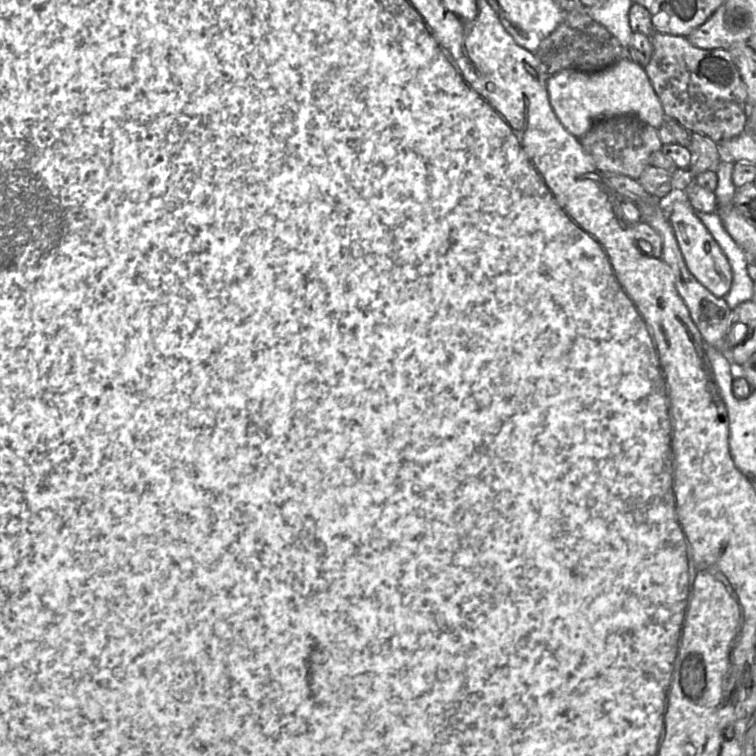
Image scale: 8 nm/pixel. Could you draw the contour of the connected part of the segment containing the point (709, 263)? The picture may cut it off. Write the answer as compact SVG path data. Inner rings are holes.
M688 196L687 202L676 200L673 203L669 221L681 254L691 274L714 296L723 298L731 287L731 266L718 243L695 214L695 210L691 206Z

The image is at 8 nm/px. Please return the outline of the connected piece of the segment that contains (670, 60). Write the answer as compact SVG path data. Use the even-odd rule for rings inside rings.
M654 31L650 35L653 53L644 67L650 82L662 104L666 117L676 120L685 129L702 133L716 143L738 136L745 129L747 117L745 105L747 87L727 49L702 49L691 44L685 36L675 36Z

